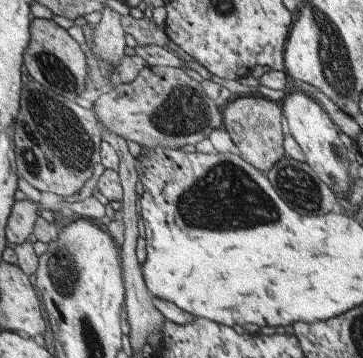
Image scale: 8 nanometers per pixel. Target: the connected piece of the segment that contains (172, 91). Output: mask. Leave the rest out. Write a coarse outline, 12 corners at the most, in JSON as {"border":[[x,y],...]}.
{"border":[[140,70],[103,93],[103,127],[148,147],[225,127],[201,81]]}

